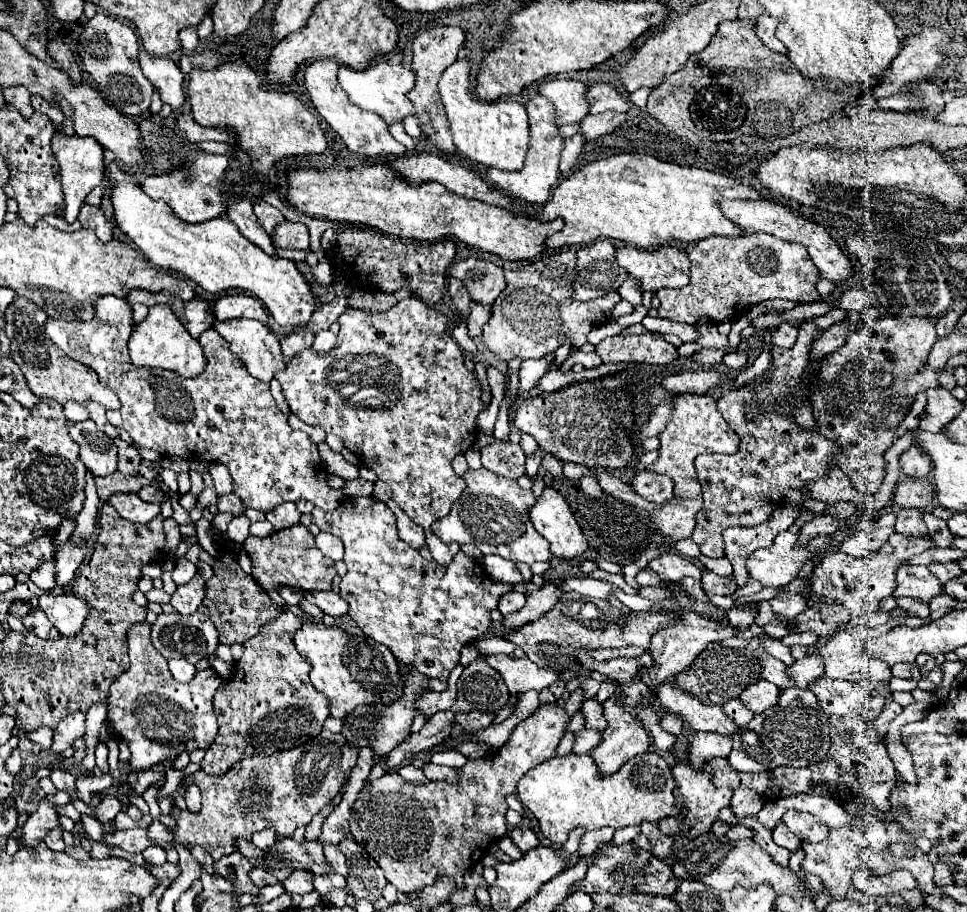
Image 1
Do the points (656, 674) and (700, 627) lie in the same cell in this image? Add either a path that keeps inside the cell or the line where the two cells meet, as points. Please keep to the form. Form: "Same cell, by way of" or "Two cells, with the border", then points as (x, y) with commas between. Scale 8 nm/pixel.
Same cell, by way of (683, 650)

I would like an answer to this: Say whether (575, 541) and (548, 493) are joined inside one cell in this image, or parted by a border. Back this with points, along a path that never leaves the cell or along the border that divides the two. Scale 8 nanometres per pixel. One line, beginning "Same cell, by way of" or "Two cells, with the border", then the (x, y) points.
Same cell, by way of (575, 532), (556, 524)

